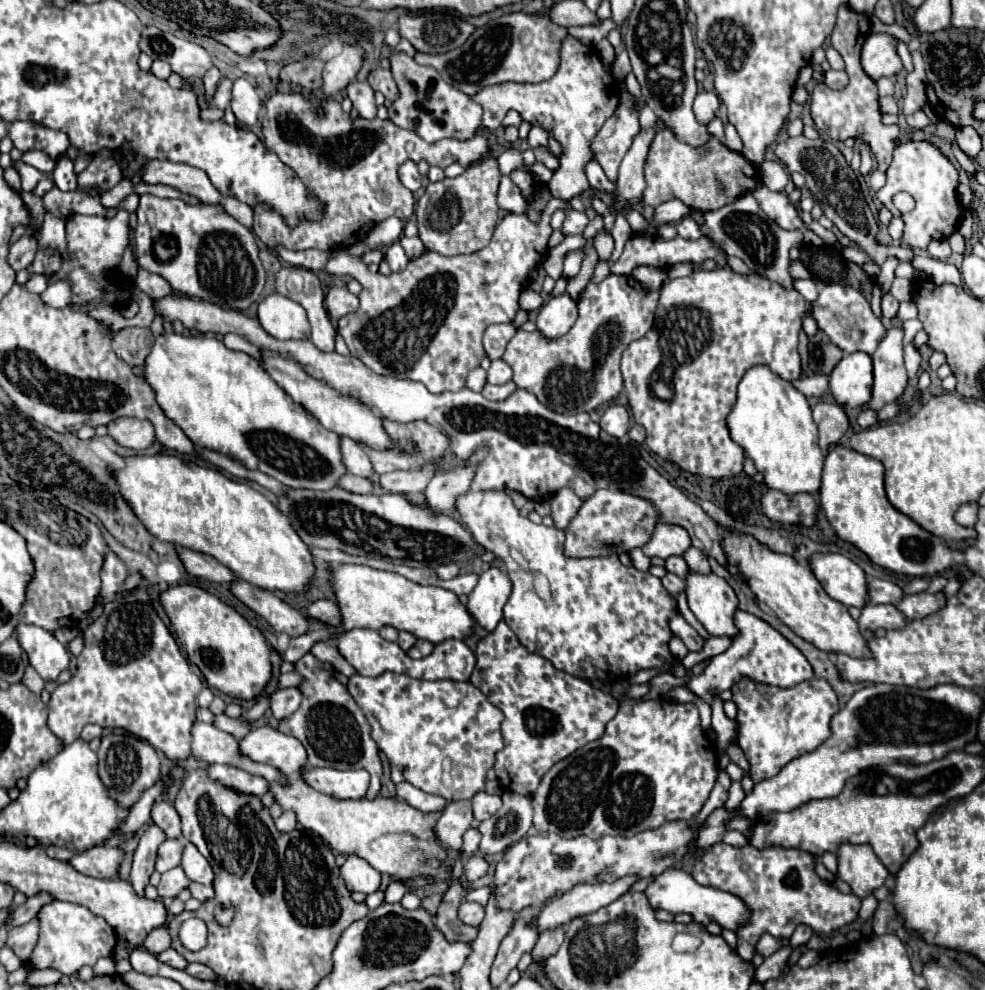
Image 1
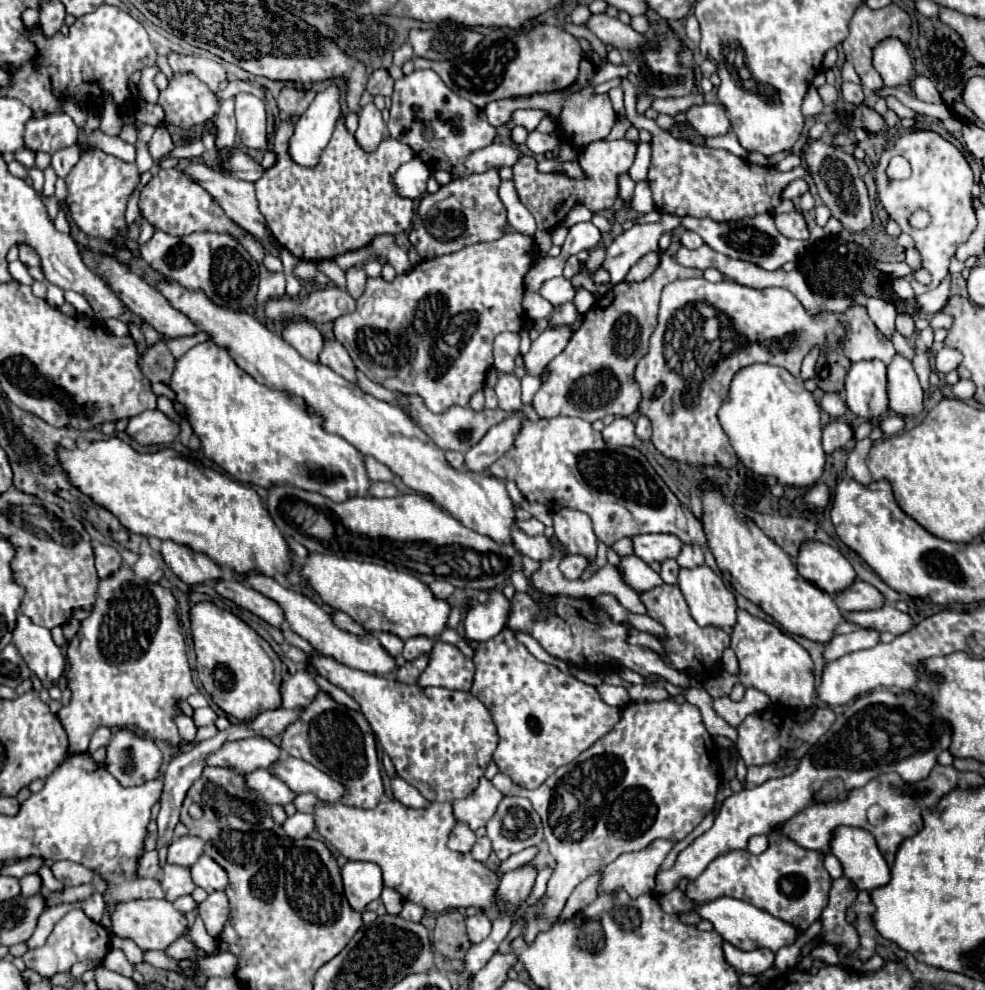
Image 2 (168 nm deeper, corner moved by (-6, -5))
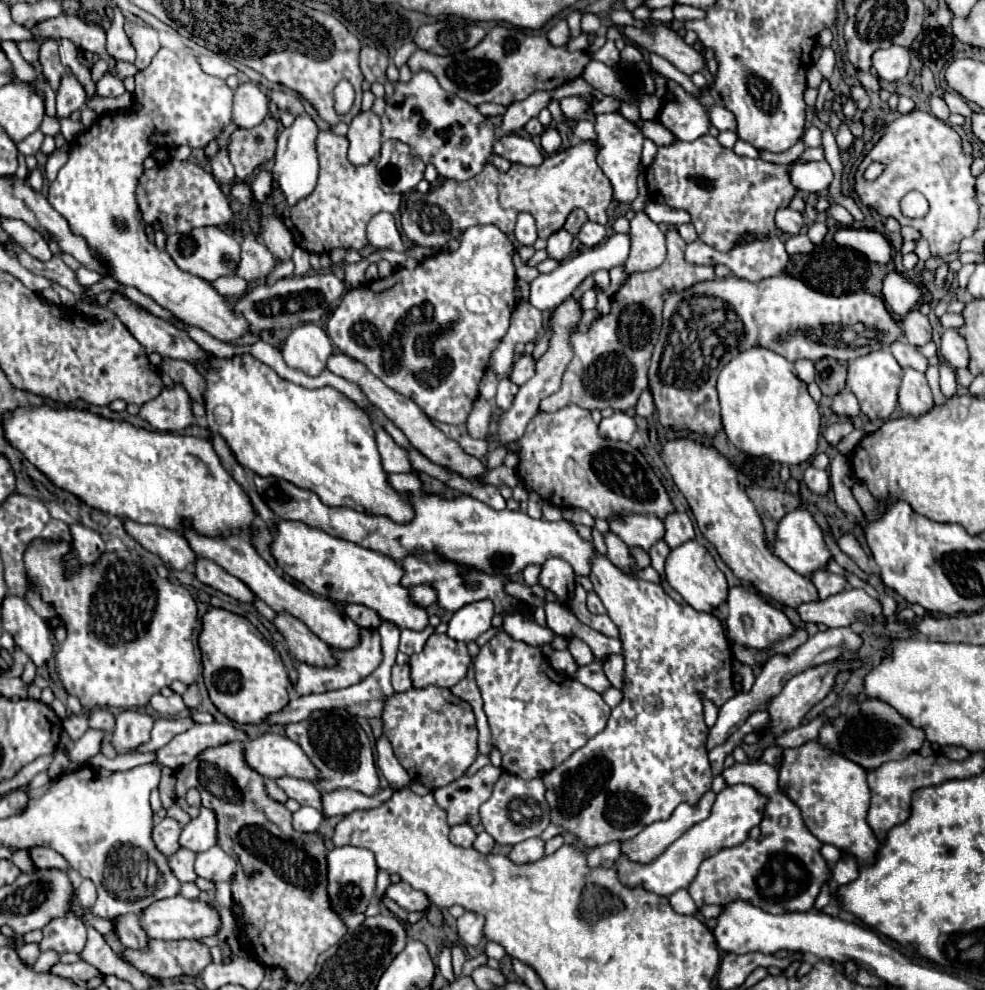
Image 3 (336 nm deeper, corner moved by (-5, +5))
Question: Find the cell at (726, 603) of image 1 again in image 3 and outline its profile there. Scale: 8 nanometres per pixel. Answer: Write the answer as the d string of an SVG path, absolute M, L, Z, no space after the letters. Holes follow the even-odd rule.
M695 540L685 542L681 548L671 550L669 560L665 562L665 572L667 572L667 582L675 592L681 594L681 598L695 610L699 612L711 612L719 608L727 600L727 580L725 574L717 568L713 556L707 552L705 546L697 544Z

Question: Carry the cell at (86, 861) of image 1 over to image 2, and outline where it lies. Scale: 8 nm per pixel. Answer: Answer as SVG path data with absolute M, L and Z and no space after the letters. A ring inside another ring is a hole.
M70 860L54 862L52 864L52 874L60 882L64 882L66 886L80 886L80 884L86 884L94 878L94 872L90 872L88 868L76 864L76 862L70 862Z

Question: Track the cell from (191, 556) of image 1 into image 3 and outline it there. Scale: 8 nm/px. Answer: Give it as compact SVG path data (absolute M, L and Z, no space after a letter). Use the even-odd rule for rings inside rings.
M125 520L125 530L149 552L161 556L161 560L171 564L175 570L185 570L193 566L197 554L189 546L187 538L181 532L163 528L163 526L145 526L133 520Z

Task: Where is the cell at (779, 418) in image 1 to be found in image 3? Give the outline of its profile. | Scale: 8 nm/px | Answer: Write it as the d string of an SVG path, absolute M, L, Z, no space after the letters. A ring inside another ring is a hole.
M765 348L741 352L721 370L717 392L725 434L737 450L787 466L797 466L815 456L819 408L809 396L807 384L797 378L795 366L783 356Z

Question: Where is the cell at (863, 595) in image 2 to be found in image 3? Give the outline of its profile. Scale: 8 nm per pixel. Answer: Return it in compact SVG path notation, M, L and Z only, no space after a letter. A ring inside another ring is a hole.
M821 570L821 572L815 572L811 576L811 582L817 586L819 590L819 598L825 600L837 592L843 592L847 588L847 580L843 576L837 576L829 570Z

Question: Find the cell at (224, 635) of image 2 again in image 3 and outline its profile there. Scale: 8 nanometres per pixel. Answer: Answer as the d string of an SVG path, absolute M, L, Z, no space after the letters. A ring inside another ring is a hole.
M211 608L203 616L199 650L203 660L203 678L209 698L229 720L237 724L259 724L269 712L279 712L289 702L289 676L275 648L265 642L261 632L239 614L223 608Z

